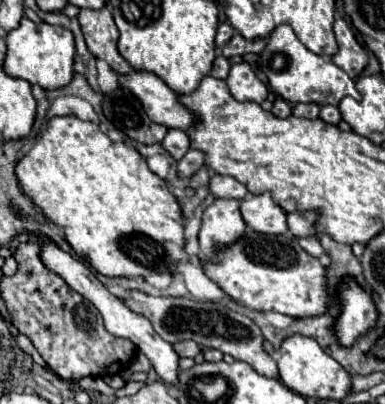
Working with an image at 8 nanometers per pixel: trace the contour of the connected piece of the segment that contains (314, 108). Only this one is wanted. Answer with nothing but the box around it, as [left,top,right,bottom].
[293,104,321,120]

